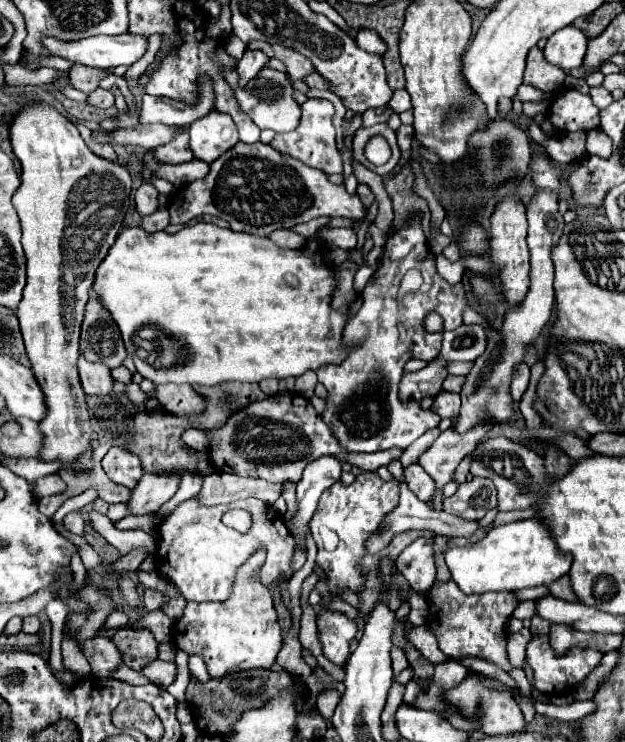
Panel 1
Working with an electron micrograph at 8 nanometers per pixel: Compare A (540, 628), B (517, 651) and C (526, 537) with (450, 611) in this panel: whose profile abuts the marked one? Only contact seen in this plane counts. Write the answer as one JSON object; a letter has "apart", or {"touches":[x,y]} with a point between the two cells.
{"A":"apart","B":{"touches":[507,652]},"C":{"touches":[477,593]}}

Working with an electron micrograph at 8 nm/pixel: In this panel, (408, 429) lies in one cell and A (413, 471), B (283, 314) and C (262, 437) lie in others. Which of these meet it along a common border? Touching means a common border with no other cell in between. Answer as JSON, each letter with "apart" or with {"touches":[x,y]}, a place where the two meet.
{"A":"apart","B":{"touches":[342,348]},"C":{"touches":[354,452]}}

